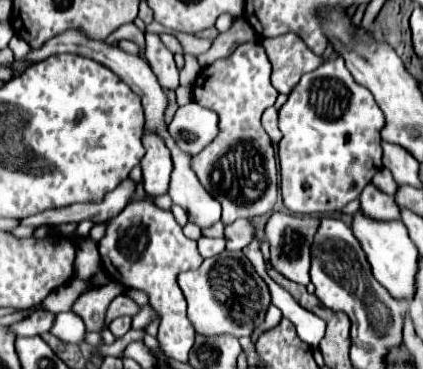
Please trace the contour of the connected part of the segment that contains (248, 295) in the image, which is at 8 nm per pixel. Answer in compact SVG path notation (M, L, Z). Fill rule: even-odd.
M223 250L221 254L203 260L197 270L179 274L179 286L187 300L187 318L201 336L251 336L253 330L265 320L265 312L271 304L267 284L259 274L255 274L243 252Z

